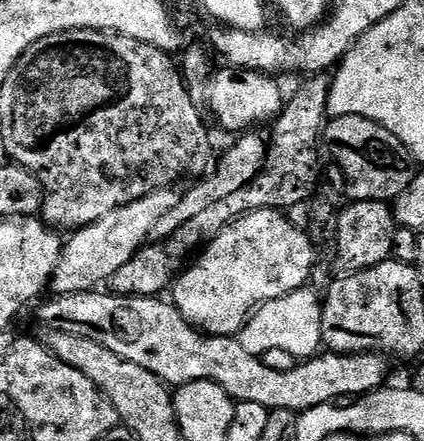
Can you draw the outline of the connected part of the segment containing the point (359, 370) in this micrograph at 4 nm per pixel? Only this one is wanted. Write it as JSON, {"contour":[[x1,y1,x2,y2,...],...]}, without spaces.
{"contour":[[91,290,51,297,37,305,38,320,51,328,51,333,92,338,92,342,100,342,112,354,144,366,144,370,156,374,167,386,207,380,216,382,235,402,260,402,260,406,271,410,279,408,297,414,316,406,365,396,389,381,386,379,390,376,392,360,380,352,326,350,303,359,292,370,268,370,262,359,244,350,238,339,198,331,178,313,173,303,166,301,165,304,158,296,117,296,105,290]]}

